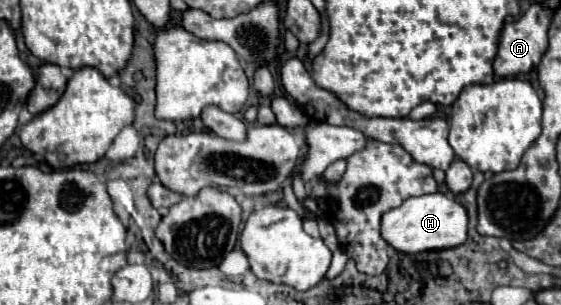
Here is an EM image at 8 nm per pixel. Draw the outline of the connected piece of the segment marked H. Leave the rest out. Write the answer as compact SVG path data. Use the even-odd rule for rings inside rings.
M445 193L411 197L403 205L383 213L381 237L393 249L397 249L399 253L405 253L405 255L451 249L451 247L465 243L465 239L467 239L467 213L451 195L445 195Z

